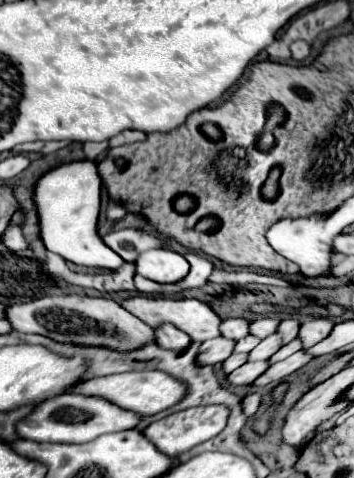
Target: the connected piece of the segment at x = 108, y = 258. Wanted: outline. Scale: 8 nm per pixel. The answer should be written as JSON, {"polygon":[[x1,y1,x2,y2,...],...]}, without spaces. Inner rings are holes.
{"polygon":[[89,160,62,165,46,173,36,183,36,205,38,205,38,215,40,215,40,231,42,231,42,241,48,251,58,253,66,261,72,261,84,267,116,269,122,265,122,257,118,257,102,241,98,233,101,190,102,179,98,173,97,164]]}

